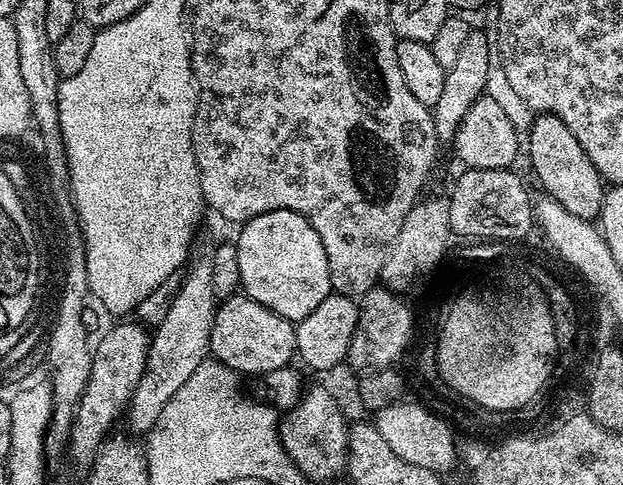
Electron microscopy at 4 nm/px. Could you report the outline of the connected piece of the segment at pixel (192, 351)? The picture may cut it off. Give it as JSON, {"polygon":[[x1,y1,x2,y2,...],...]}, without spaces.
{"polygon":[[203,259,195,266,193,265,182,274,177,295,173,299,173,303,169,303,169,315,165,315,165,319,161,319,161,323,154,326,153,332,150,334,151,347,147,351,145,371,141,375,141,383,137,383,131,396,131,402,125,410,125,421,131,424,133,432,140,433,140,435,151,432,161,415,161,411,165,411,165,403,169,403,169,399,173,399,173,395,177,395,177,391,181,391,181,387,185,383,189,383,189,375,193,375,193,371,197,371,197,367,201,367,201,363,208,360,209,357,211,328,217,308,217,298,213,291,211,263,210,260]]}

